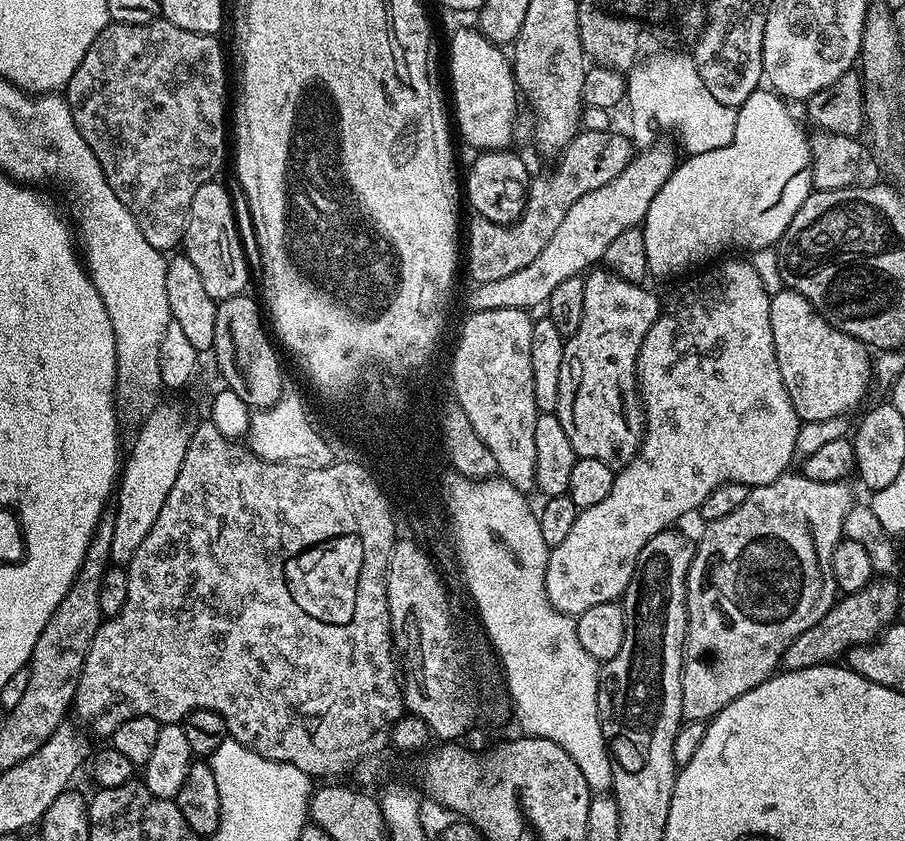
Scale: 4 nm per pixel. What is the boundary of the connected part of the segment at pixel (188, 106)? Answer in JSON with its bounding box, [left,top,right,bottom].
[66,18,228,254]

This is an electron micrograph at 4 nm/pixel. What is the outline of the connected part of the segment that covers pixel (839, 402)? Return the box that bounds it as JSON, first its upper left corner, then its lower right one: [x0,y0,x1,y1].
[770,290,872,421]

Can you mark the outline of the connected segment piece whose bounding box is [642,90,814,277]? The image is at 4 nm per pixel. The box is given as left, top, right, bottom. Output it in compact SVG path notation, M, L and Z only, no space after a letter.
M758 90L754 94L750 94L750 98L746 98L746 102L740 105L736 113L734 138L729 144L722 146L718 150L706 150L706 154L691 154L687 158L684 158L688 160L681 159L677 163L675 170L670 174L670 178L666 178L666 186L662 186L662 190L658 190L658 194L654 194L654 202L650 202L650 210L646 214L642 225L644 237L646 238L646 262L648 263L648 271L653 277L655 275L681 275L680 277L683 277L685 274L691 273L693 270L699 269L701 266L707 265L709 262L728 254L723 254L723 252L728 252L731 248L741 248L745 252L744 254L751 254L758 251L759 248L771 248L780 241L782 234L786 230L786 226L790 226L794 214L798 214L802 202L806 202L806 198L812 195L814 191L812 186L812 146L810 136L809 133L804 133L803 126L792 117L792 112L787 107L791 108L781 97L771 90Z

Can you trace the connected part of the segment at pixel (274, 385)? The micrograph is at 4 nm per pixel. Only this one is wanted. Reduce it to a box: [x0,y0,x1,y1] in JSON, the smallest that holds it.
[212,294,286,410]

